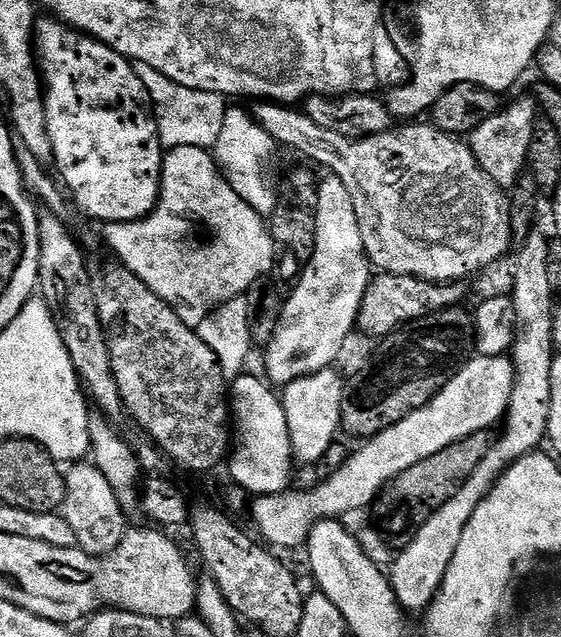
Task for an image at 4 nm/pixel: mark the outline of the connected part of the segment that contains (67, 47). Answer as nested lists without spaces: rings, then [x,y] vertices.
[[[44,18],[38,24],[38,64],[42,69],[42,78],[46,83],[45,108],[48,114],[49,132],[52,138],[52,154],[64,171],[63,183],[68,183],[67,191],[76,195],[76,204],[88,216],[96,220],[104,220],[105,225],[129,224],[135,220],[143,220],[155,211],[160,203],[162,173],[164,171],[164,158],[166,149],[160,143],[160,125],[154,115],[153,105],[150,103],[150,93],[143,75],[139,76],[137,65],[127,60],[122,54],[118,54],[110,46],[103,44],[101,40],[95,40],[87,32],[78,32],[75,28],[55,18]]]

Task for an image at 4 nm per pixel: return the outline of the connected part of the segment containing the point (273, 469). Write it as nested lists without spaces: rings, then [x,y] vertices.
[[[241,374],[231,381],[231,419],[234,421],[234,447],[227,461],[228,472],[235,483],[253,497],[273,496],[293,487],[292,435],[283,399],[276,396],[273,385],[267,379]]]

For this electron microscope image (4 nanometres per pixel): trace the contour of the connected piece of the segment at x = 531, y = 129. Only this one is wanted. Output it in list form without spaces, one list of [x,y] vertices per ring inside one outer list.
[[[528,98],[528,100],[516,100],[507,108],[508,105],[484,120],[482,126],[473,130],[470,134],[470,147],[482,170],[486,170],[490,178],[494,178],[499,188],[512,190],[519,185],[529,167],[528,155],[532,137],[536,135],[538,127],[538,119],[536,120],[538,105],[535,99]]]

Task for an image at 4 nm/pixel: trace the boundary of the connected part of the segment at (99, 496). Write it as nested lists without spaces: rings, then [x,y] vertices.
[[[89,466],[80,477],[68,485],[68,499],[64,502],[62,515],[76,531],[76,542],[86,552],[95,556],[115,553],[130,531],[129,517],[118,502],[118,494],[110,484],[106,474],[99,468]]]

